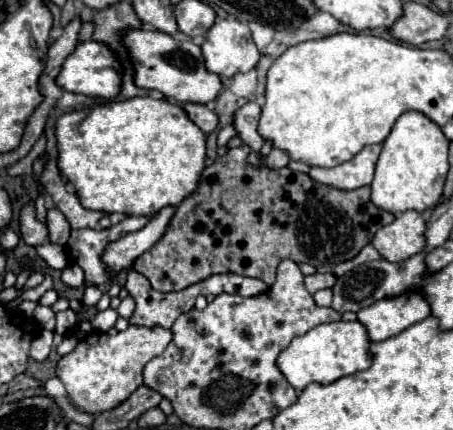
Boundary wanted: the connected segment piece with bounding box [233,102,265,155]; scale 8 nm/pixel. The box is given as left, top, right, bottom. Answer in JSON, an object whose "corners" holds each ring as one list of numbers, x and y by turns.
{"corners":[[247,102,245,106,241,106,235,112,235,122,233,122,235,128,239,130,239,136,243,138,243,142,257,155,265,142,263,136,259,136,259,132,257,132,259,116,261,116,261,106,257,102]]}

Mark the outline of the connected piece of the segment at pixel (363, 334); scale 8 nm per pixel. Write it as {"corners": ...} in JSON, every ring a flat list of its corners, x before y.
{"corners":[[355,320,355,322,329,322,329,324,319,324,313,330,309,330,303,336,297,336,277,358,279,370,285,374,289,384,301,392,307,388,311,382,319,384,329,384,337,378,367,370,373,362,371,356,371,340,367,336,367,328]]}

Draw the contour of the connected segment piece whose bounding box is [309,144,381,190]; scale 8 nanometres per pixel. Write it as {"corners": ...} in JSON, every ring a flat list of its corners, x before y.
{"corners":[[381,144,375,146,365,146,355,158,351,158,345,164,339,164,335,168,311,168,309,176,315,182,335,186,341,190,355,190,361,186,371,184,375,164,381,154]]}

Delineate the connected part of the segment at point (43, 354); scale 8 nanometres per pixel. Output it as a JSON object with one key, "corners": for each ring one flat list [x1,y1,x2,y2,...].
{"corners":[[43,330,43,332,31,342,31,352,29,352,29,356,31,356,33,360,37,360,37,362,43,362,43,360,49,358,51,350,53,350,53,332,51,332,51,330]]}

